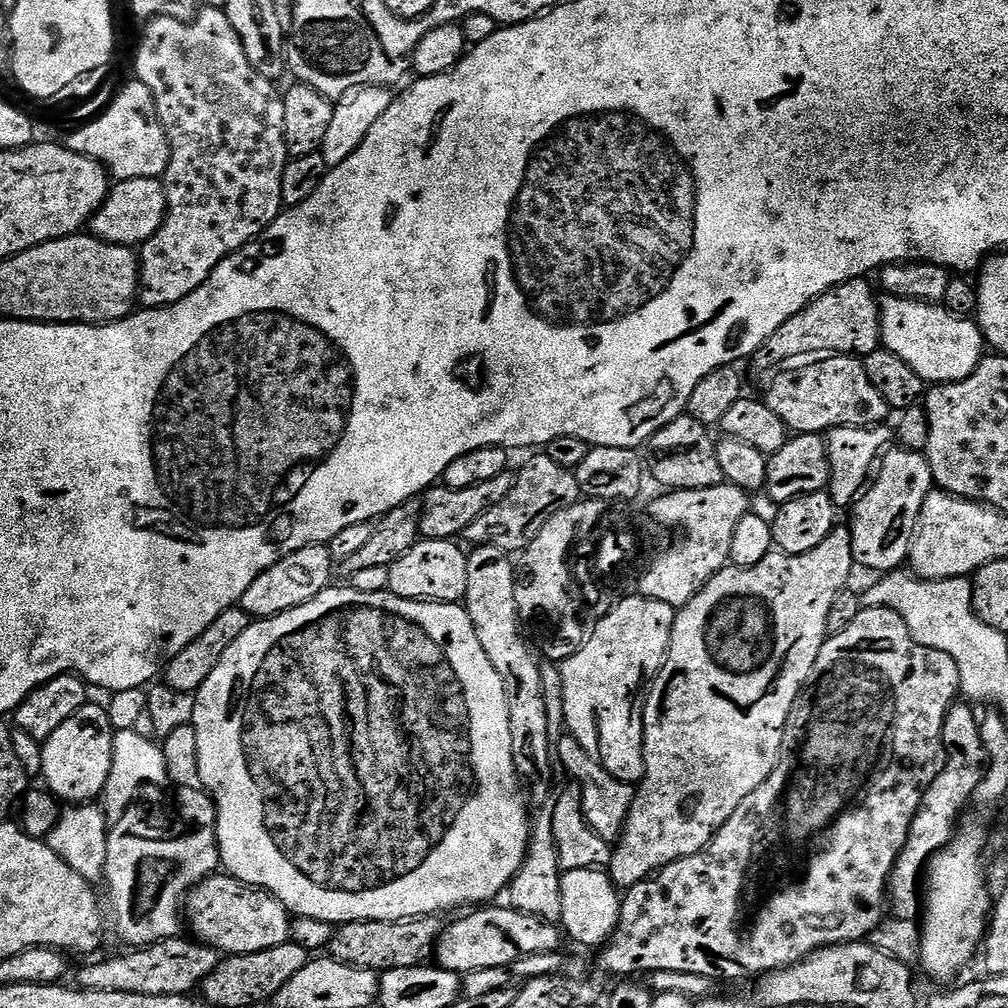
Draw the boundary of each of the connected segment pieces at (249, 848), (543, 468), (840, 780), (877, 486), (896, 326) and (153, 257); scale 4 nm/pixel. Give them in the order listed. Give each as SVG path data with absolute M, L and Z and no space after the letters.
M329 586L319 592L310 602L298 606L289 612L277 616L257 619L240 637L222 654L222 662L214 666L214 674L206 678L200 691L195 693L196 709L193 712L191 725L196 729L198 738L198 770L202 774L204 788L210 793L216 806L216 840L220 843L220 859L227 875L236 877L244 884L251 884L277 896L287 906L289 913L296 916L309 916L324 920L333 926L349 924L355 920L415 920L417 916L435 916L445 914L451 908L484 906L496 895L503 893L520 871L525 857L528 855L530 816L524 813L524 796L520 793L522 781L516 775L512 739L510 738L510 710L508 709L508 689L504 680L490 666L490 658L486 658L486 650L482 650L482 642L478 642L478 634L468 616L468 609L455 604L437 604L426 600L407 600L401 596L393 596L391 592L360 592L357 588L345 586L336 588Z
M536 454L532 461L516 476L516 484L490 510L486 510L462 534L472 546L497 548L509 554L519 554L527 549L528 544L554 518L554 514L579 503L582 493L576 481L575 471L558 466L547 454Z
M861 607L858 618L854 618L854 622L850 626L846 626L846 630L842 630L838 634L829 636L825 640L822 650L818 654L818 658L814 662L814 670L812 671L812 679L808 681L803 692L796 699L796 705L792 708L792 713L788 719L788 725L784 727L784 741L782 741L782 750L780 751L780 762L776 769L770 774L770 778L766 782L762 782L762 786L758 786L758 790L754 790L754 794L750 794L750 798L746 798L746 802L742 802L742 806L738 806L738 810L734 810L734 814L730 814L730 818L723 826L716 831L716 835L712 837L711 844L704 849L703 852L687 856L681 860L676 860L672 864L667 864L665 868L661 868L655 876L644 881L643 884L636 884L634 887L627 889L626 895L623 897L620 905L620 922L616 927L615 934L607 944L599 949L600 968L604 972L613 972L614 975L620 976L616 978L636 978L639 972L651 974L653 972L685 972L686 974L698 974L710 978L713 982L720 980L740 980L743 976L752 976L751 978L759 978L765 976L767 972L776 972L780 968L788 968L792 964L796 964L800 960L811 956L813 952L817 952L820 948L833 948L835 944L855 944L864 942L869 939L872 931L880 924L886 916L886 901L888 900L888 879L892 877L892 868L896 864L900 851L906 846L908 835L912 829L914 818L918 814L918 810L924 805L924 796L928 792L928 787L938 778L938 774L944 772L944 761L946 753L944 750L944 723L946 716L953 704L957 703L958 697L961 695L960 675L958 674L958 666L954 662L954 658L950 658L950 654L942 654L942 650L934 650L922 646L910 634L910 630L906 626L906 622L889 608L869 608Z
M903 446L885 451L874 479L850 509L853 561L875 574L897 571L903 565L900 563L909 559L924 504L933 490L932 471L925 453L910 452Z
M888 296L880 306L880 338L883 347L887 349L887 351L898 354L898 358L902 358L902 362L906 362L906 366L910 366L910 370L917 372L922 379L932 386L938 384L953 384L959 380L970 378L970 374L974 374L974 370L986 355L986 339L983 332L980 331L979 323L977 323L975 319L956 316L953 312L948 311L947 308L941 306L939 303L928 304L925 300L901 300L898 296Z
M201 7L195 20L175 20L165 16L157 16L155 20L147 21L148 29L136 48L135 79L141 80L150 90L156 103L156 113L164 133L168 135L168 149L171 150L168 169L164 171L162 183L164 192L168 195L168 212L164 216L162 226L144 244L139 245L138 259L140 262L140 290L138 300L144 308L165 308L168 304L176 304L186 298L198 286L202 286L227 256L233 256L239 248L245 248L276 221L282 211L282 174L290 159L288 143L284 140L284 97L281 89L273 81L262 78L254 66L250 66L250 58L246 58L246 50L242 50L242 38L238 38L238 30L230 26L230 18L224 8Z

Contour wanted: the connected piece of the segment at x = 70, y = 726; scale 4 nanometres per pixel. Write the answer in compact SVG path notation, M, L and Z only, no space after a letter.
M95 702L84 704L82 710L74 714L74 718L66 718L66 722L62 722L62 726L58 726L58 730L54 730L54 734L50 734L50 738L43 741L42 780L48 791L53 792L64 802L95 801L106 786L107 779L110 778L113 735L107 707L99 708Z

